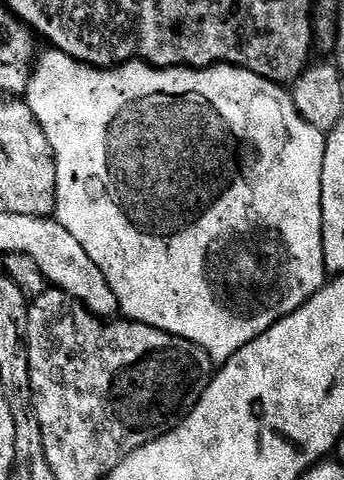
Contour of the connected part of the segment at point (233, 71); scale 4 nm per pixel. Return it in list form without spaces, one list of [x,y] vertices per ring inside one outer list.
[[[49,48],[46,51],[42,58],[40,55],[36,59],[35,65],[32,67],[29,76],[27,101],[35,120],[41,125],[43,132],[47,136],[49,147],[53,149],[53,159],[57,169],[57,208],[55,217],[59,224],[63,224],[63,228],[67,228],[71,232],[71,236],[75,236],[75,240],[79,240],[79,244],[83,244],[83,252],[87,252],[87,256],[91,256],[91,260],[95,260],[95,264],[103,272],[107,284],[111,286],[111,292],[115,294],[118,311],[128,321],[142,322],[151,328],[159,328],[163,332],[179,336],[183,340],[191,340],[191,344],[195,344],[207,352],[207,356],[214,364],[224,364],[229,361],[231,356],[235,356],[235,352],[239,348],[251,344],[251,340],[255,340],[260,334],[267,332],[267,328],[271,328],[280,318],[286,318],[288,314],[294,314],[308,298],[319,293],[327,281],[325,261],[323,260],[323,208],[321,207],[323,160],[325,159],[327,134],[326,131],[307,124],[307,120],[303,120],[303,116],[299,116],[299,108],[295,108],[292,93],[284,85],[267,80],[243,66],[222,64],[220,66],[206,66],[204,70],[195,70],[187,66],[158,68],[149,65],[147,62],[134,60],[126,62],[124,66],[102,68],[99,66],[84,66],[82,62],[77,62],[71,56],[64,54],[62,50]]]

